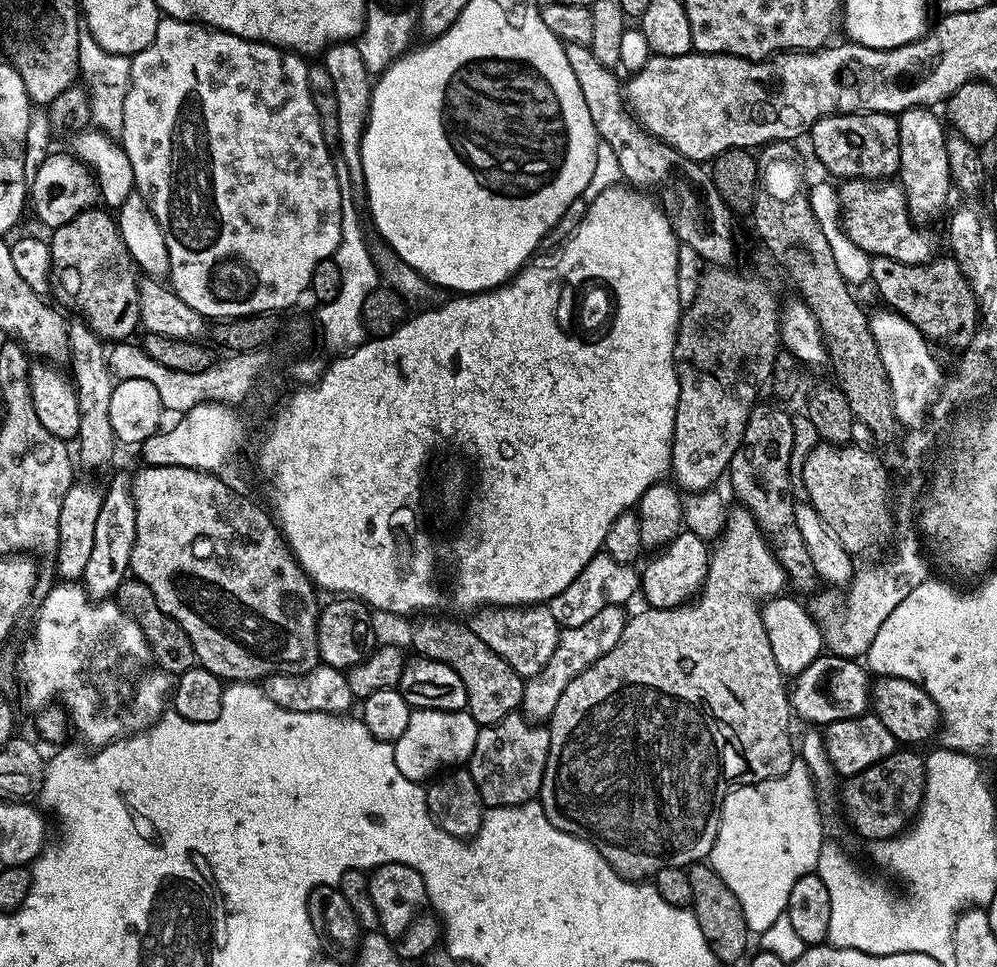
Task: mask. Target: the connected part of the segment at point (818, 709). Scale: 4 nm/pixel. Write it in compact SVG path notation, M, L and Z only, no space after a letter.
M821 654L790 688L790 703L797 717L809 720L812 726L827 726L855 716L865 715L870 708L870 673L863 663L839 654Z

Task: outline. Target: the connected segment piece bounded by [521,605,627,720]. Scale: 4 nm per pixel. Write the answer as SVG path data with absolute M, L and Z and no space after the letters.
M619 605L604 607L581 627L566 628L561 631L559 645L550 656L550 662L538 676L531 677L523 685L521 705L529 717L536 720L549 719L557 708L563 690L573 678L618 644L619 639L622 638L622 630L627 624L627 615L623 612Z

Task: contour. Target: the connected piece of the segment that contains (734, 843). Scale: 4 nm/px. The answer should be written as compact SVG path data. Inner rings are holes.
M794 762L790 770L786 770L786 774L766 782L758 782L758 785L758 788L736 792L728 800L720 837L715 839L708 857L718 878L722 878L722 882L726 882L730 890L734 890L734 898L738 898L738 906L742 906L746 926L752 934L764 933L777 921L779 915L787 913L790 890L794 890L794 882L798 882L798 878L815 873L818 854L826 843L824 824L820 821L816 794L812 790L814 781L807 764Z

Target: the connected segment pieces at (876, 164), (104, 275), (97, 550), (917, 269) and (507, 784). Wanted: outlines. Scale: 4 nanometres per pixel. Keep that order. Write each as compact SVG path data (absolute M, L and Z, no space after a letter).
M849 112L814 121L810 133L812 152L832 176L844 180L882 180L900 170L898 120L886 112Z
M89 206L74 218L70 218L70 222L66 222L62 226L51 229L50 247L52 249L52 280L54 281L55 287L57 284L57 286L60 287L61 290L64 291L65 294L68 295L78 307L80 307L82 312L80 314L83 316L83 319L90 327L92 327L92 329L96 331L96 335L99 336L101 340L105 342L127 341L129 337L131 337L128 335L130 335L135 329L137 330L141 327L139 316L139 296L142 284L138 278L136 281L136 276L138 277L138 269L132 260L130 250L126 250L126 242L122 242L122 238L120 237L120 226L116 222L115 215L113 215L111 211L105 210L103 207Z
M120 472L104 489L104 501L95 523L94 546L91 557L81 576L81 583L93 599L107 599L115 595L118 586L126 579L132 561L136 537L136 506L132 497L132 483L127 474Z
M885 256L872 257L871 283L876 283L887 307L904 316L929 341L941 340L952 348L963 350L970 346L976 333L978 309L976 295L962 274L955 259L934 258L927 264L907 264Z
M514 710L506 718L491 726L479 729L473 754L466 763L466 771L472 775L480 796L488 808L509 808L515 804L535 801L545 787L544 775L549 775L546 758L550 754L550 734L543 723L533 722L523 711Z

